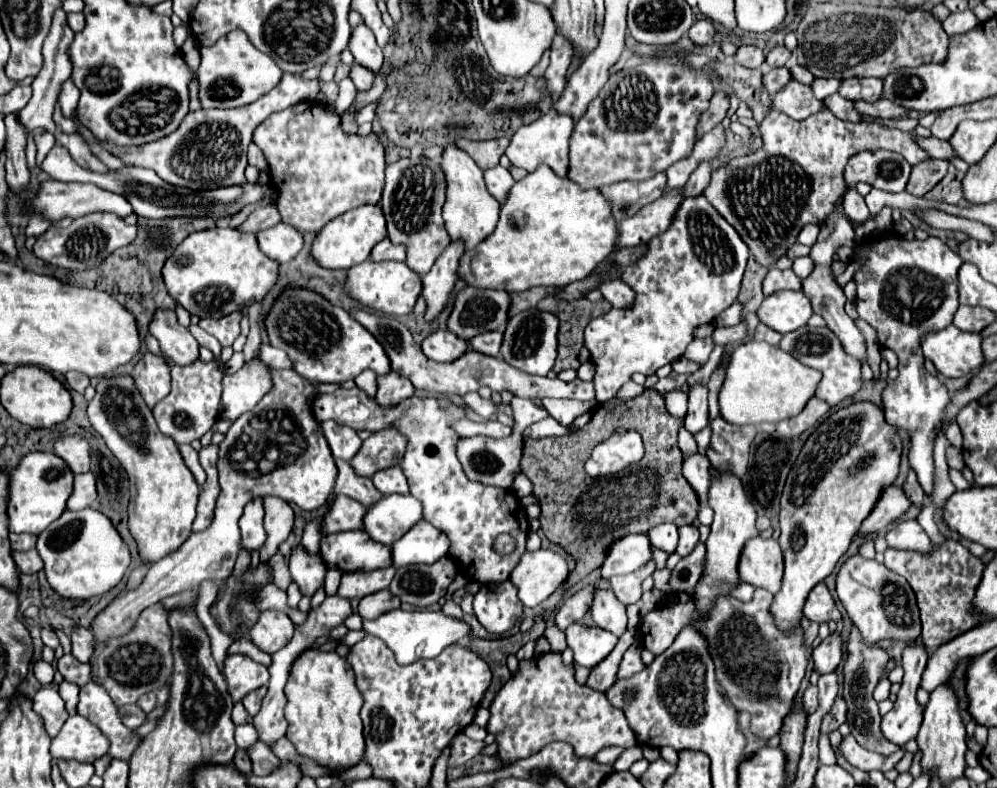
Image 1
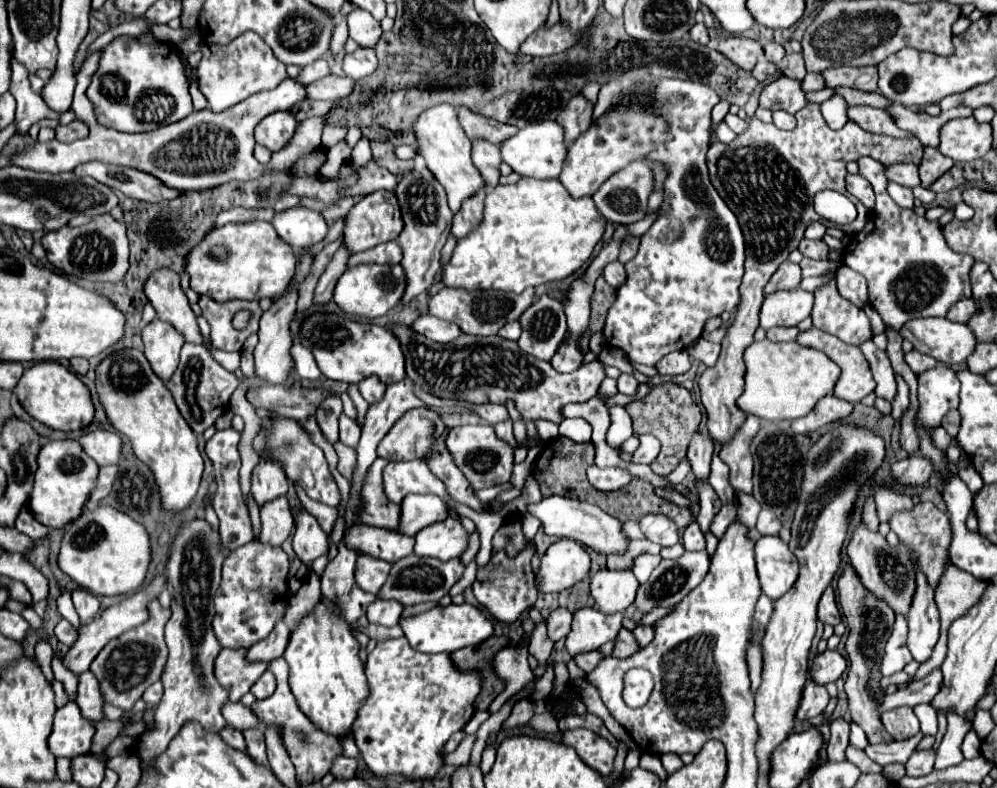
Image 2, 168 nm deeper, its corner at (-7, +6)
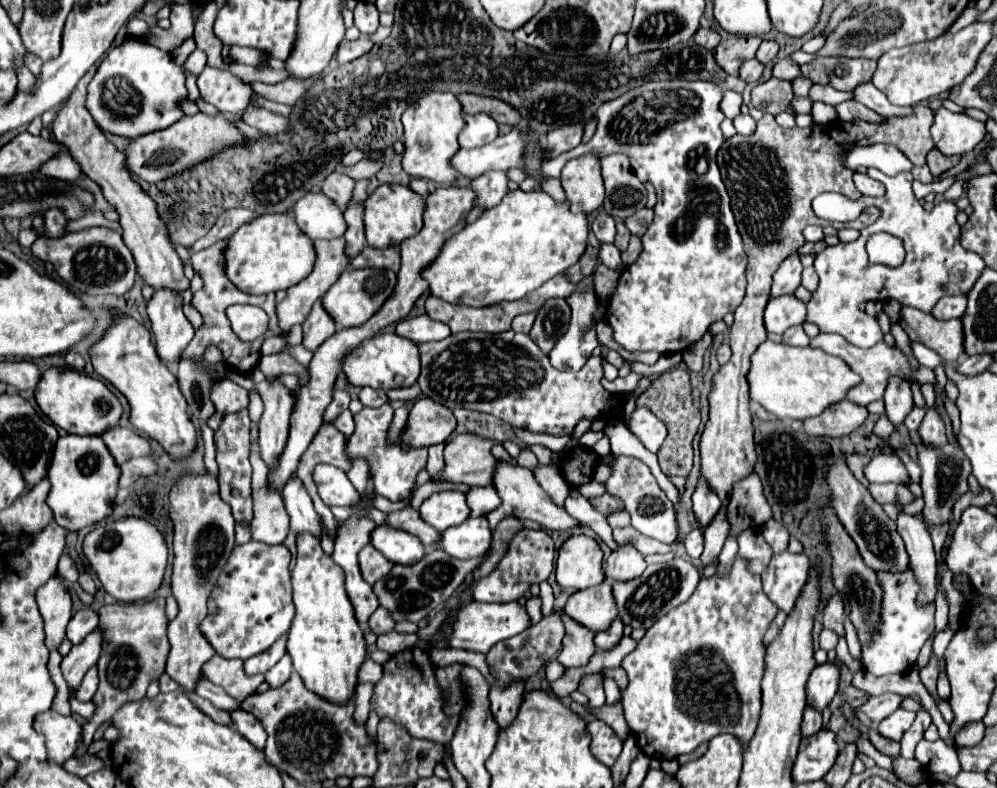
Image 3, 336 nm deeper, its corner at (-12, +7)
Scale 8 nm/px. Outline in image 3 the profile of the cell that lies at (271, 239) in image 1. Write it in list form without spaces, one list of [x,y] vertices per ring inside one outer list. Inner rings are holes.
[[[305,194],[293,206],[295,222],[311,240],[339,238],[345,232],[345,220],[341,210],[325,194]]]

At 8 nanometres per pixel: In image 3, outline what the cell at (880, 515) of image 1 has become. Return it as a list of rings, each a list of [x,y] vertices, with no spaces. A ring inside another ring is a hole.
[[[927,408],[927,414],[925,414],[917,432],[919,432],[921,444],[925,444],[925,446],[943,446],[943,444],[947,444],[945,424],[939,418],[935,408]]]

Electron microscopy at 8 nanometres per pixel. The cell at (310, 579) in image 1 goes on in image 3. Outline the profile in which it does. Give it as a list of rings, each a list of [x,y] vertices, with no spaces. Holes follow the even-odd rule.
[[[289,478],[289,482],[283,486],[281,496],[285,500],[285,508],[291,516],[291,528],[297,530],[297,534],[313,534],[321,540],[321,516],[313,508],[313,500],[307,494],[305,486],[299,478]]]

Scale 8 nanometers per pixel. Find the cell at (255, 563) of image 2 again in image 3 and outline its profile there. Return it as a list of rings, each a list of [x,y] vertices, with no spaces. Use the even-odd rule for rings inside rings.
[[[247,542],[235,546],[209,598],[209,614],[201,622],[201,632],[223,658],[247,660],[267,650],[277,638],[287,634],[295,606],[291,600],[291,552],[287,546],[267,546]]]

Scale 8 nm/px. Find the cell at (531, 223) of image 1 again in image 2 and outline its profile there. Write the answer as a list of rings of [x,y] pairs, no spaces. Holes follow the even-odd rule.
[[[526,179],[514,185],[496,185],[486,197],[484,217],[476,229],[458,239],[450,261],[442,267],[442,283],[464,291],[494,289],[522,293],[526,287],[536,287],[548,281],[558,281],[572,275],[592,255],[594,245],[602,239],[604,217],[600,217],[592,197],[572,199],[558,179]]]

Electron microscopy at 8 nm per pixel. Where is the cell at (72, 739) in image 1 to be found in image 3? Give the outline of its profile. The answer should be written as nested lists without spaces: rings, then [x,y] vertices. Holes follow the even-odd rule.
[[[47,710],[35,718],[35,728],[45,736],[49,762],[63,764],[63,760],[77,752],[77,744],[81,742],[81,724],[71,716]]]

